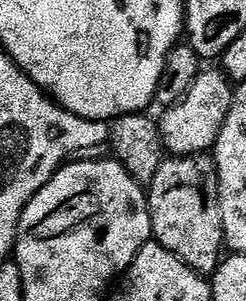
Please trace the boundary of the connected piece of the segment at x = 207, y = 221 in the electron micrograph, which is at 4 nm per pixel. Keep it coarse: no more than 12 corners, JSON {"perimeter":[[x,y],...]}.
{"perimeter":[[212,155],[174,156],[147,186],[152,239],[201,276],[225,231]]}

